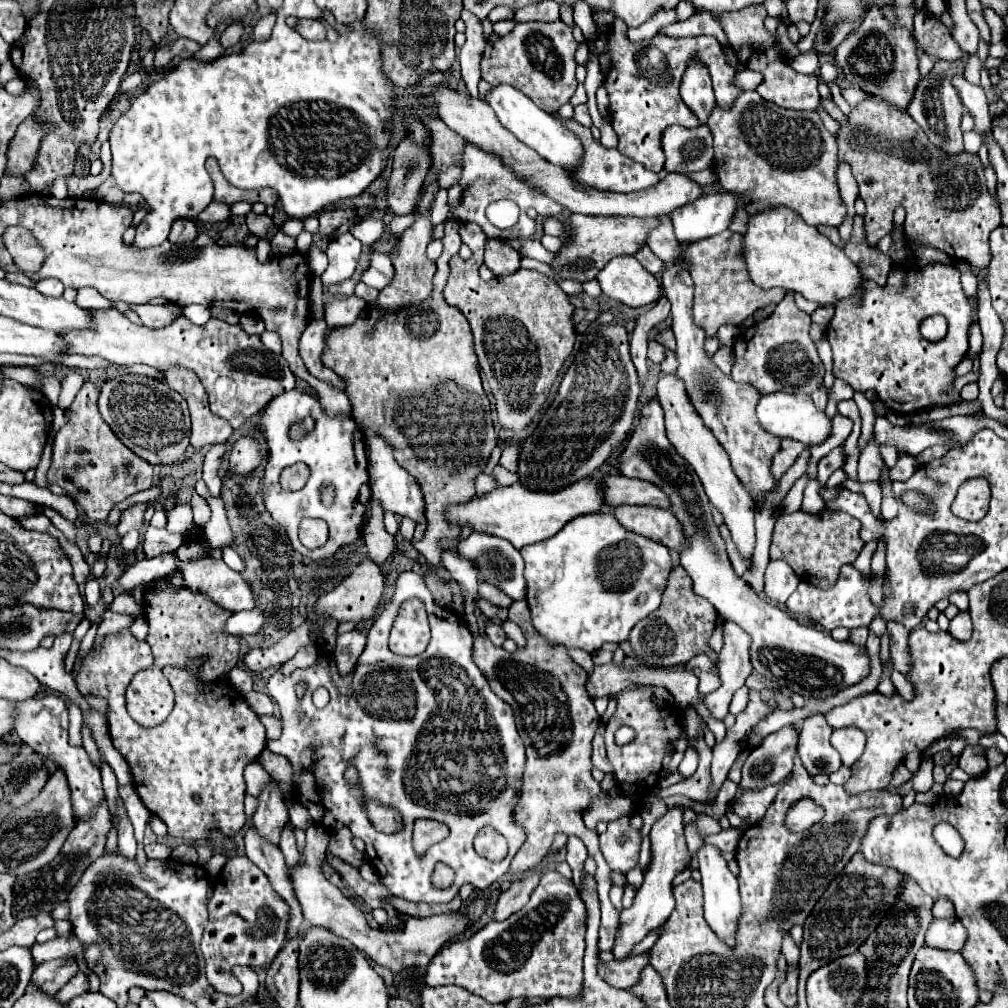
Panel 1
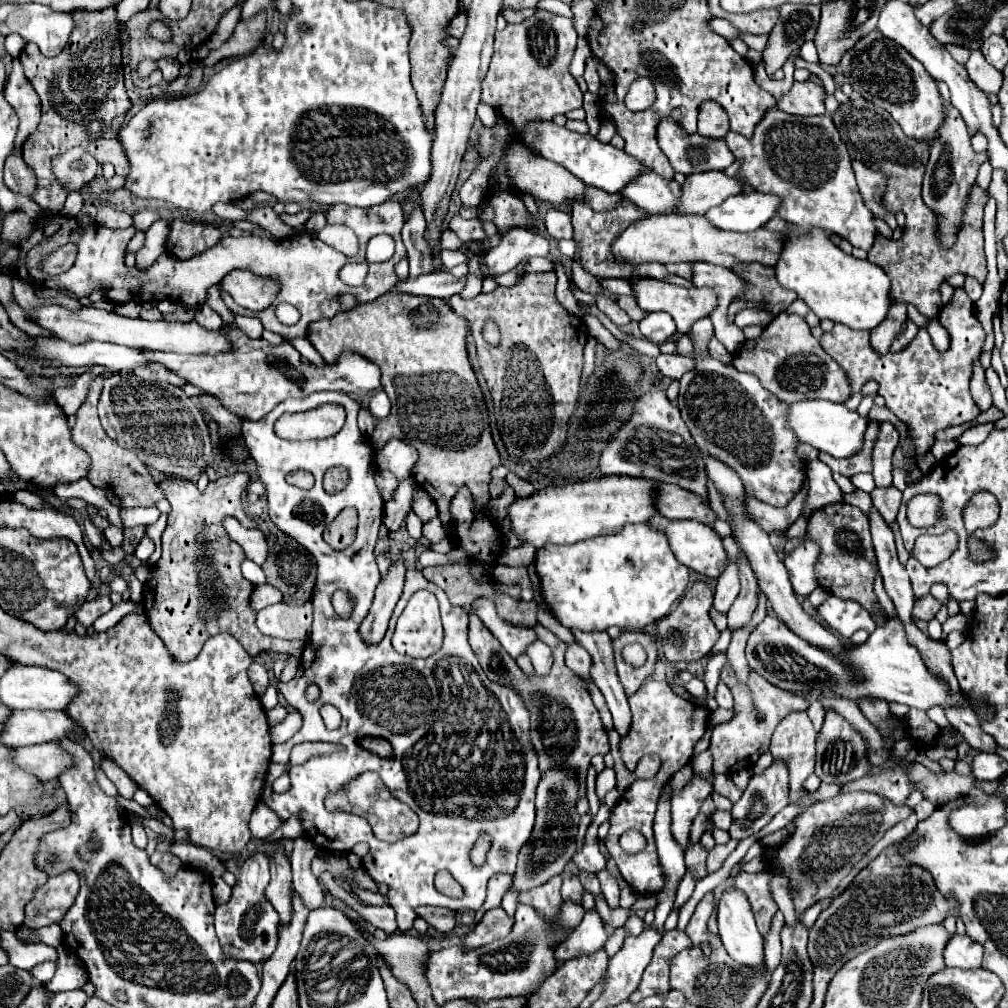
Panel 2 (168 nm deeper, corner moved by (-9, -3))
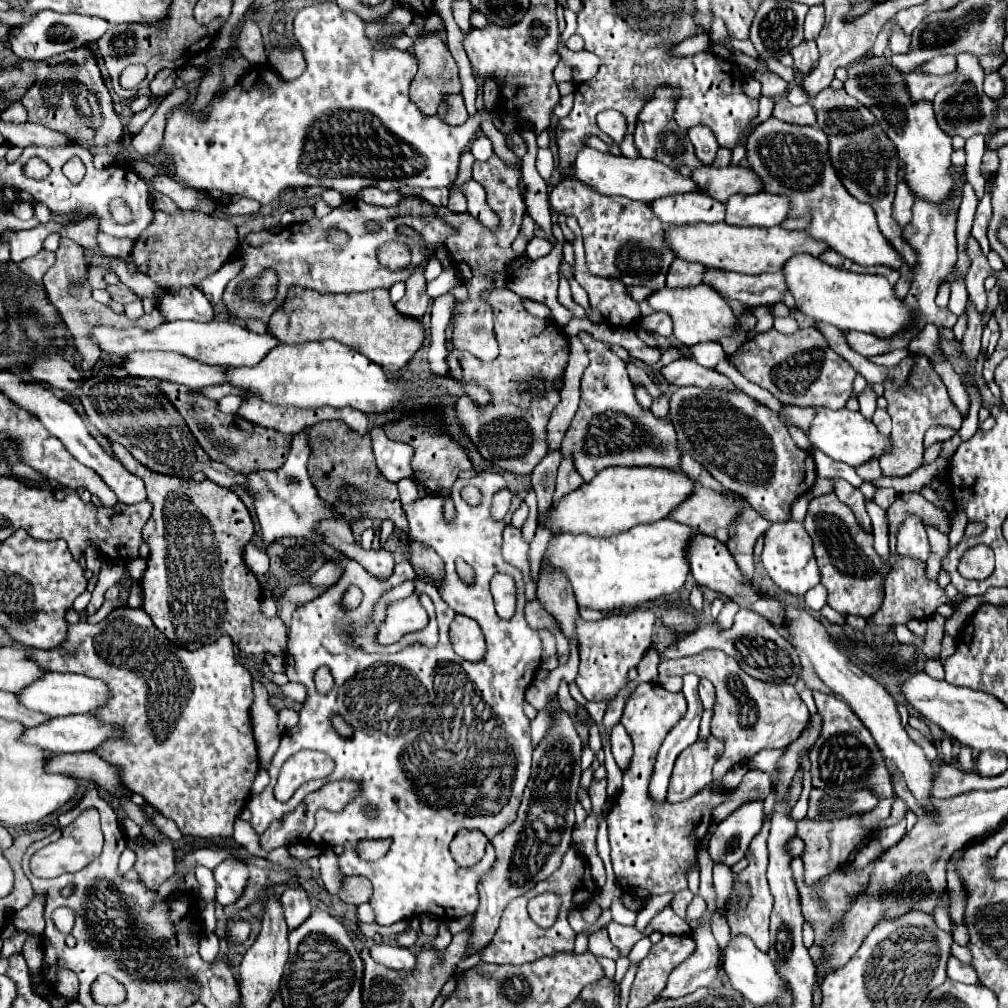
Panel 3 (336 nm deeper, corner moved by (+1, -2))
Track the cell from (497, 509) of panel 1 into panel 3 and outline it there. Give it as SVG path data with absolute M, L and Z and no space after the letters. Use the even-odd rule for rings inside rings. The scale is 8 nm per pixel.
M607 467L593 477L591 483L565 495L557 509L549 509L547 525L551 531L611 537L641 523L655 523L679 507L693 493L693 479L683 471L669 471L661 467Z

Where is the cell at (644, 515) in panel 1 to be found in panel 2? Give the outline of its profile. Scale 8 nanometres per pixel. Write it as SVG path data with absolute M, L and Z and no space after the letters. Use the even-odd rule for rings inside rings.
M655 514L647 524L667 536L675 558L679 562L683 562L687 568L691 568L703 576L711 576L711 578L717 578L723 572L723 568L727 564L727 554L723 550L721 538L715 534L715 530L711 526L699 524L695 520L667 520L661 514Z

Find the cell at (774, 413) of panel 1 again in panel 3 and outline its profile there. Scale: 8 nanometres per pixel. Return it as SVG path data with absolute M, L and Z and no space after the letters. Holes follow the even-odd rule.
M825 407L817 409L817 415L809 427L809 441L813 447L821 449L825 455L829 455L835 461L847 463L851 467L859 467L867 461L879 459L883 453L891 451L891 435L881 435L871 419L865 419L861 413L853 413L847 407L839 411L831 411Z

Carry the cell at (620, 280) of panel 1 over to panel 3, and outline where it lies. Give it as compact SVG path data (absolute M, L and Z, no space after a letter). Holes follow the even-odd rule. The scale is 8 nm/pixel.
M699 283L697 287L681 287L681 289L669 289L663 287L655 295L649 297L649 305L655 311L665 311L673 317L673 335L687 347L703 343L703 341L721 341L723 337L731 337L737 329L737 319L731 311L731 307L725 303L713 287Z

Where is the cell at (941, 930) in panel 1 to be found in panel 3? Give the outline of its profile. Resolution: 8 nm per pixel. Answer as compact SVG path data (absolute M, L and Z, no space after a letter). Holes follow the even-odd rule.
M953 955L949 957L947 975L949 975L949 979L959 981L959 983L965 983L965 985L977 985L977 983L979 983L975 969L973 969L971 965L965 965L965 963L957 961Z

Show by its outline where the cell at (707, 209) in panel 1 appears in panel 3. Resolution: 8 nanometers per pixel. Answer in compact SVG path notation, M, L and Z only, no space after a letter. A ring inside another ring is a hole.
M767 191L753 195L733 195L727 201L729 225L737 227L777 227L789 217L789 199Z

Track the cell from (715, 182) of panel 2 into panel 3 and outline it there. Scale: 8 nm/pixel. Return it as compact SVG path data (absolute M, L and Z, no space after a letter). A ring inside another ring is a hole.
M727 165L727 167L697 167L693 171L693 179L697 185L707 191L707 195L727 201L731 195L737 193L759 193L763 191L761 181L749 167L741 165Z

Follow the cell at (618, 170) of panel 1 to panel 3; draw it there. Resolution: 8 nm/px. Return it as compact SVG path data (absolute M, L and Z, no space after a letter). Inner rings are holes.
M671 195L653 201L653 213L671 227L725 221L725 203L705 195Z

